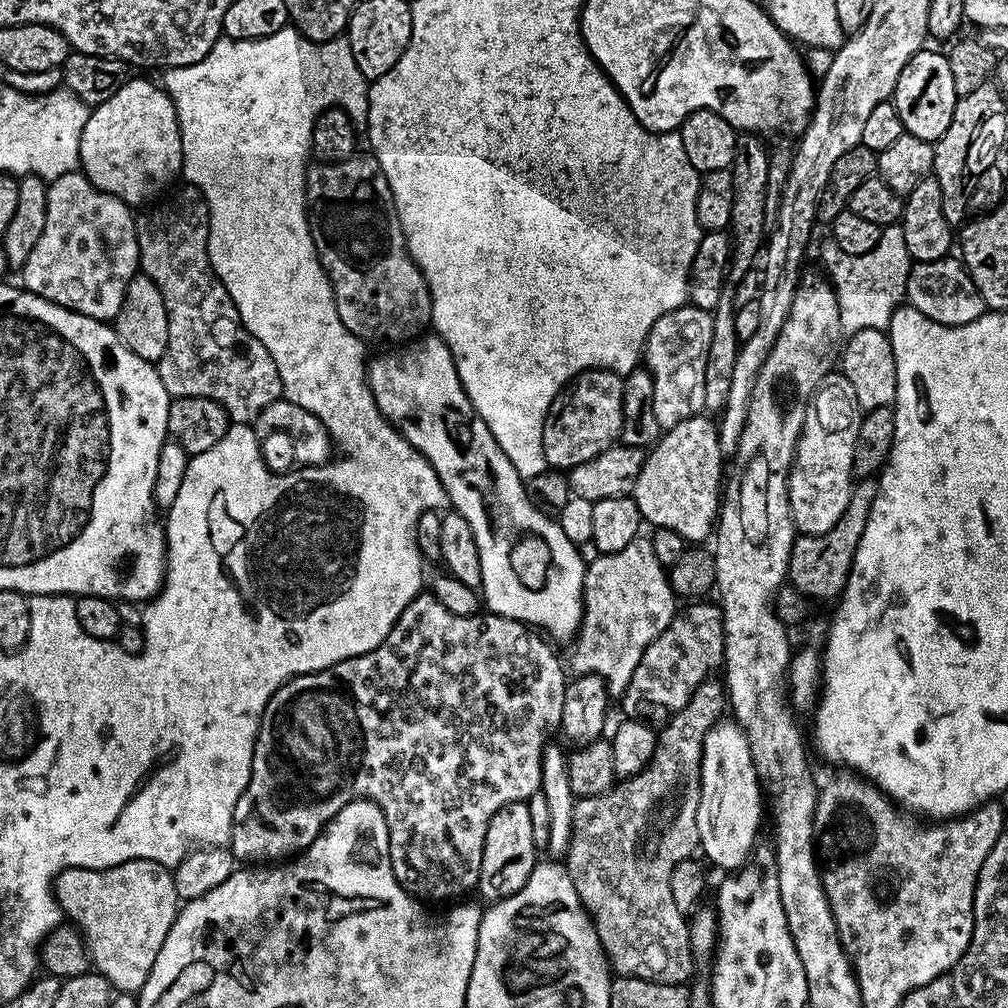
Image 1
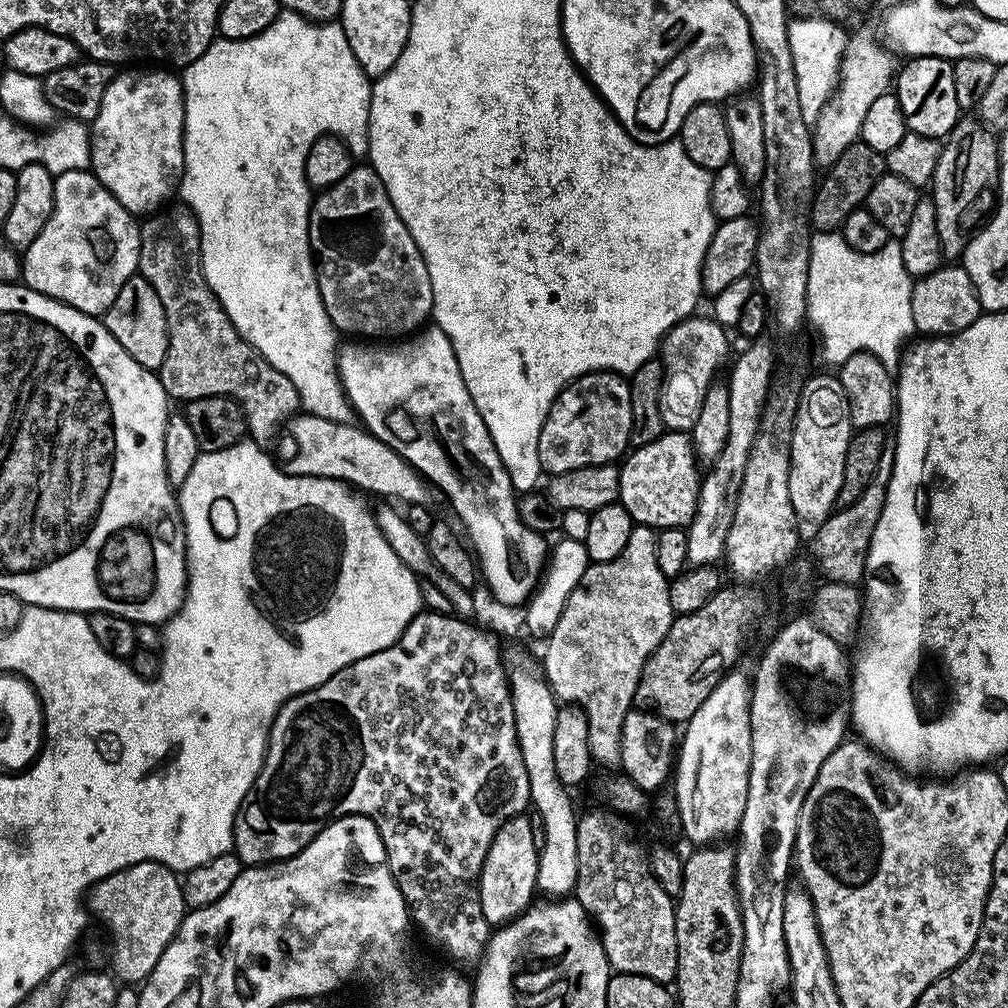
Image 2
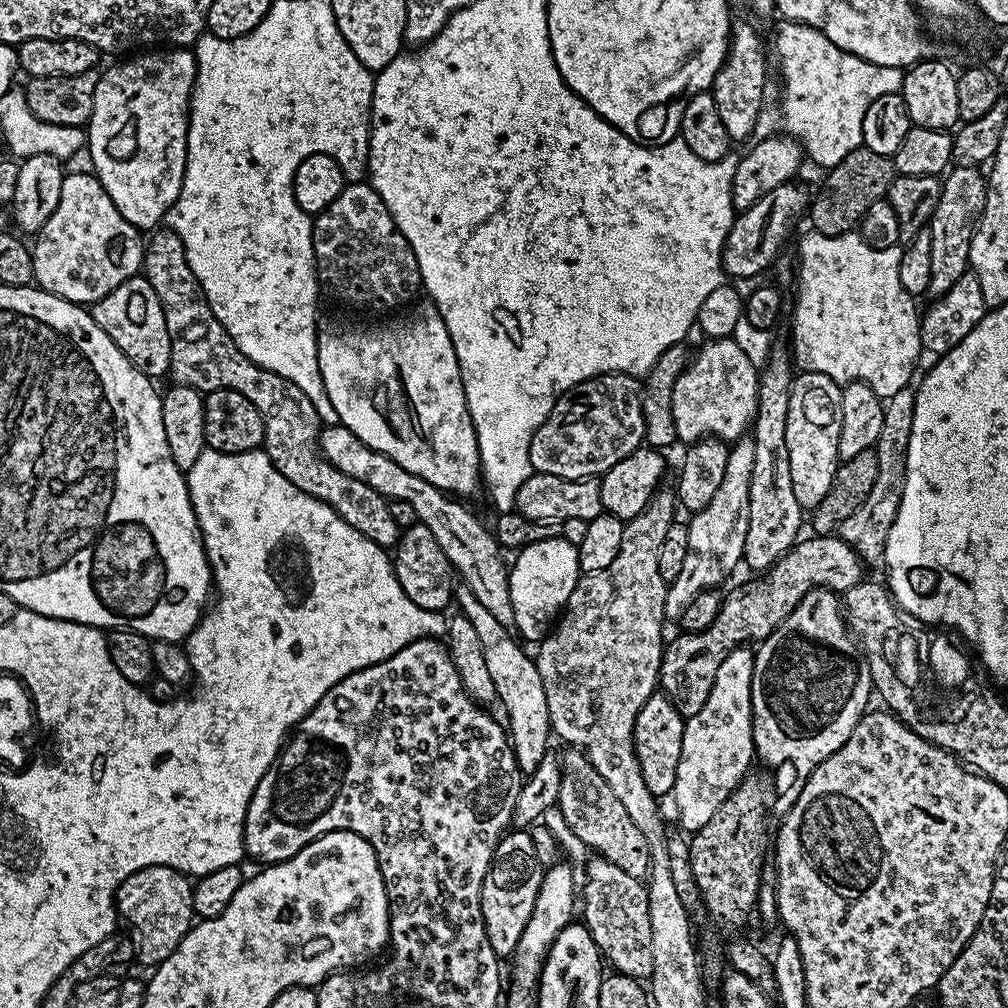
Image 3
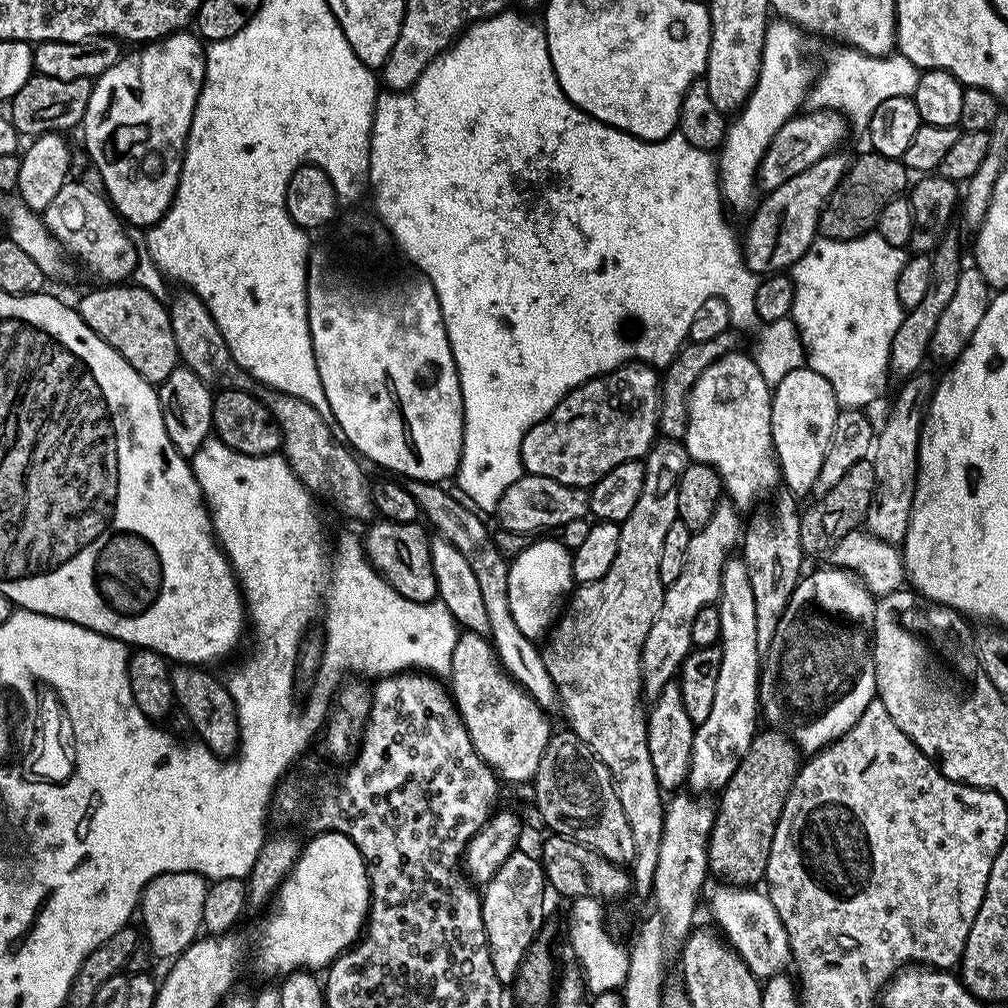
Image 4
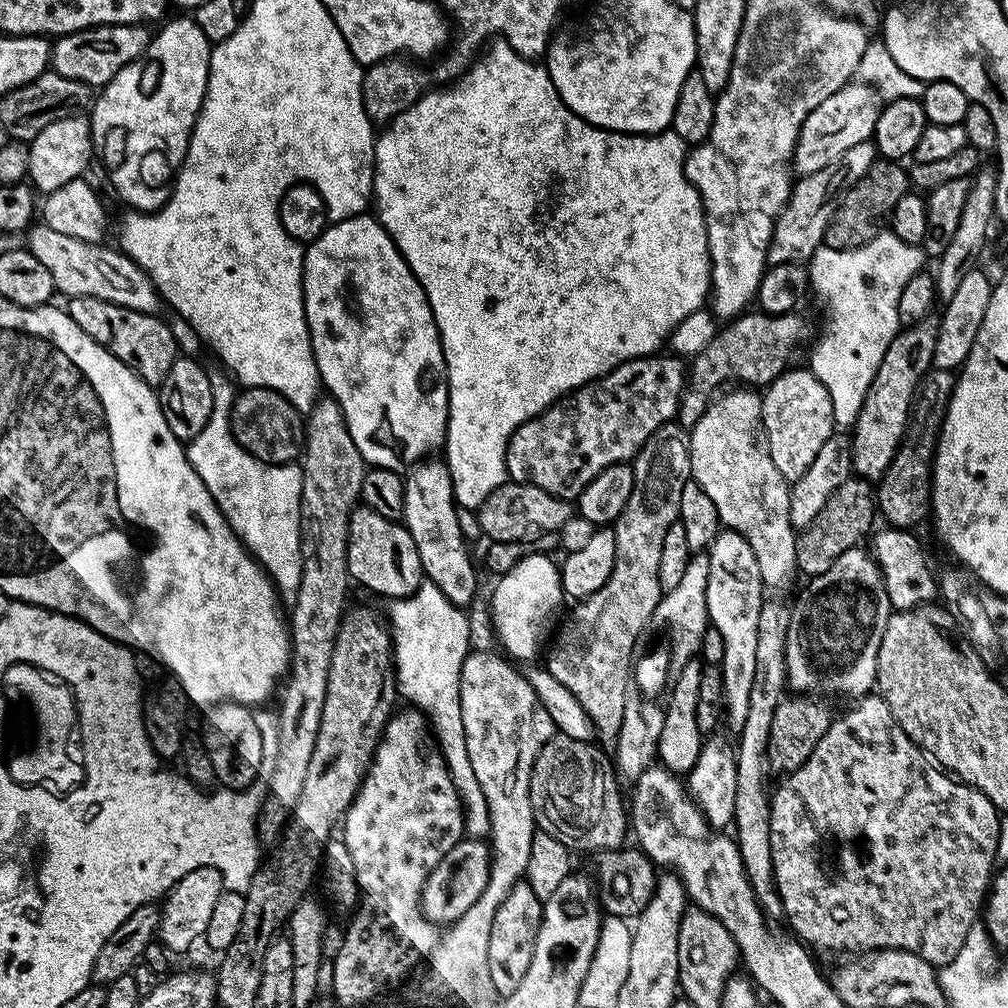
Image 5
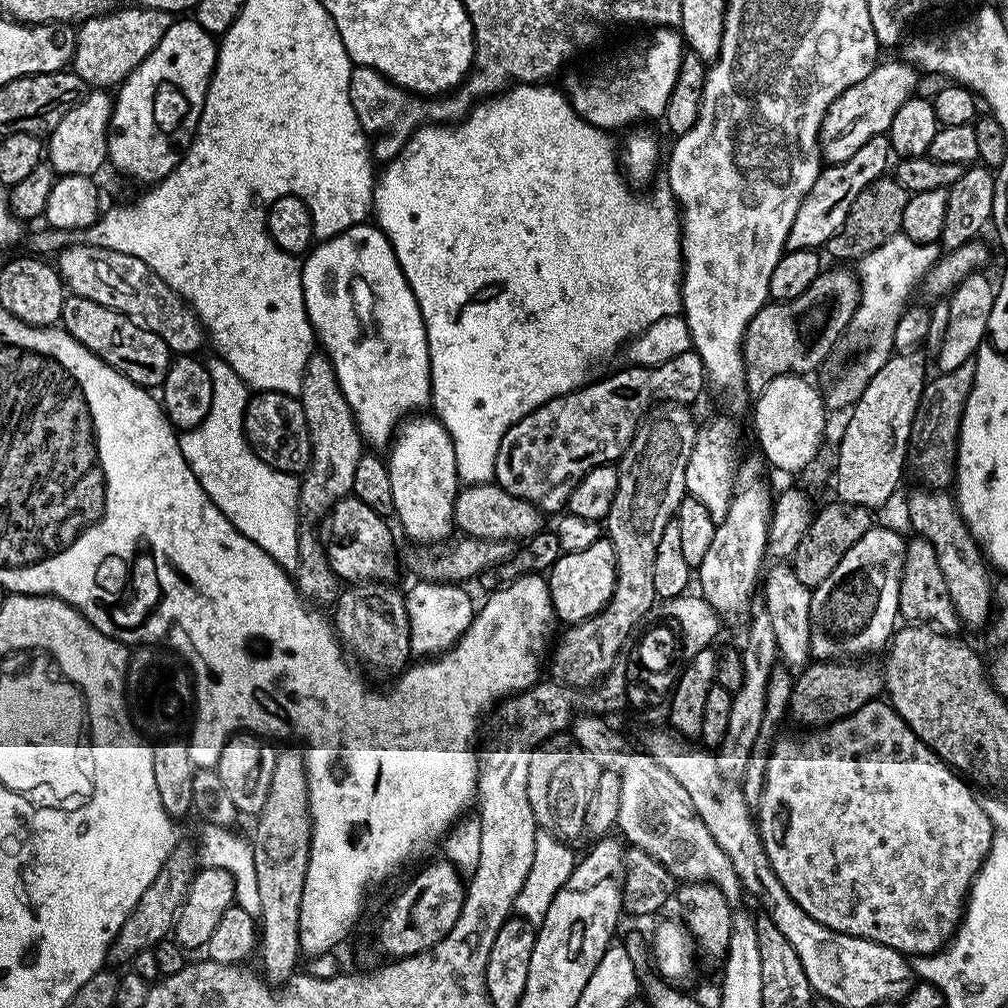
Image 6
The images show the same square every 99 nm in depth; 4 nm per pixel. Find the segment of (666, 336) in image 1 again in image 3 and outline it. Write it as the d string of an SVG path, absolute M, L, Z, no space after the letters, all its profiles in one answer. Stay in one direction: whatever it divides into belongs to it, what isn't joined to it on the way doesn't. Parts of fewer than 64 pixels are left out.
M725 338L723 340L709 339L707 342L704 342L708 344L702 345L697 352L695 349L694 355L689 359L687 368L674 382L674 398L672 399L672 405L674 406L674 430L676 431L676 439L681 445L694 444L696 441L705 438L719 438L725 442L735 442L745 435L746 429L751 425L756 415L756 399L758 398L758 386L760 385L758 368L757 365L752 365L752 360L744 353L743 346L735 344L734 341L735 339Z

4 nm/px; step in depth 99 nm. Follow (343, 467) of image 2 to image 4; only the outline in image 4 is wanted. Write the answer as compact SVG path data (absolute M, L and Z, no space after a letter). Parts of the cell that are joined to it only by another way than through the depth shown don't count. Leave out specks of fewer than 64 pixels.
M412 482L408 484L410 494L418 502L423 519L429 525L437 528L439 539L450 542L466 558L470 570L474 570L476 581L482 593L486 615L490 617L490 630L488 636L490 643L496 650L496 659L501 668L536 700L536 705L545 710L557 707L558 697L556 687L546 670L544 653L538 647L537 641L526 638L522 630L518 630L518 622L514 622L514 614L510 614L510 598L508 597L508 566L509 561L504 553L498 550L493 533L488 533L488 528L479 520L481 517L475 511L471 512L464 504L459 504L448 492L443 492L443 487L432 482Z

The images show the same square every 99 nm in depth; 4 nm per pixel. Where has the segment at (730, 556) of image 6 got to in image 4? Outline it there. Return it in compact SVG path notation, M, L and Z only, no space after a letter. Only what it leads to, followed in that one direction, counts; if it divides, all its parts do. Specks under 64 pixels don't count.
M730 558L726 562L722 570L718 607L722 614L722 634L718 645L720 665L716 668L718 686L714 690L714 706L710 706L706 722L695 725L686 781L687 787L696 794L716 794L727 786L758 731L756 716L758 720L762 649L758 646L758 629L754 619L754 589L750 586L750 574L743 559Z

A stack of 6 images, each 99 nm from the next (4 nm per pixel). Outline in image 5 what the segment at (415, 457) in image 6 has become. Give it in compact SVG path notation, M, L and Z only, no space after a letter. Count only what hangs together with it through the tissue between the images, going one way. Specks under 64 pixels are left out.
M425 459L407 473L402 523L417 543L424 575L434 586L438 586L438 590L442 590L442 594L446 594L451 604L468 606L476 596L476 568L464 541L459 514L456 496L452 492L450 470L443 459Z

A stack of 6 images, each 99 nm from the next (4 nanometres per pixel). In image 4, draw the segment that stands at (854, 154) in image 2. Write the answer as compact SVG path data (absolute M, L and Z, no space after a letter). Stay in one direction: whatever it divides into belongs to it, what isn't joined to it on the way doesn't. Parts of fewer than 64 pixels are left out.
M865 150L857 160L849 163L848 173L842 182L838 182L834 194L830 194L820 215L819 235L826 240L853 240L869 235L875 229L878 214L882 214L882 206L901 195L909 184L910 173L903 159L886 158L877 152Z

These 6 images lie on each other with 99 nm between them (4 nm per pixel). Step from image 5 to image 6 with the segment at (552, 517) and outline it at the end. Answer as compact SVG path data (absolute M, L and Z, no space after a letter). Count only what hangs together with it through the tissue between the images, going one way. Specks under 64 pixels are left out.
M495 482L461 487L456 494L452 518L455 527L459 531L461 528L464 536L472 536L475 540L527 542L546 528L545 513L522 498L514 498L514 494L502 490Z

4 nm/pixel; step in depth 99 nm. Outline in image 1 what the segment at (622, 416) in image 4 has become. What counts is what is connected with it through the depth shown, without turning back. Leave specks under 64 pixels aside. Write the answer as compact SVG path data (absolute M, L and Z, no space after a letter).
M589 368L564 385L554 398L542 426L542 450L549 469L571 470L582 462L590 462L590 458L619 441L623 393L621 373L610 372L607 368Z

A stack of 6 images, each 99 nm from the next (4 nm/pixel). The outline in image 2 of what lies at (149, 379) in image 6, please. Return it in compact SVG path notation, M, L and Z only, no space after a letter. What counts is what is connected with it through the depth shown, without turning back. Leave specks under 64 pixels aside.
M139 274L128 279L126 286L118 290L118 298L110 302L110 306L104 312L102 323L106 330L144 368L159 370L166 358L168 349L168 323L166 322L166 310L162 310L162 302L158 294L154 294L154 286L146 282L146 278Z

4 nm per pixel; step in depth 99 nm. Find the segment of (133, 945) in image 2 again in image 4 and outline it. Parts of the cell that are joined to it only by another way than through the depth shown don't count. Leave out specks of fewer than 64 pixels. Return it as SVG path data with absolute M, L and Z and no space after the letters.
M167 872L158 874L144 888L138 905L138 916L144 919L144 932L146 941L151 948L153 957L168 956L175 958L184 953L192 943L201 935L204 919L202 918L202 906L206 906L206 894L209 881L199 872Z

